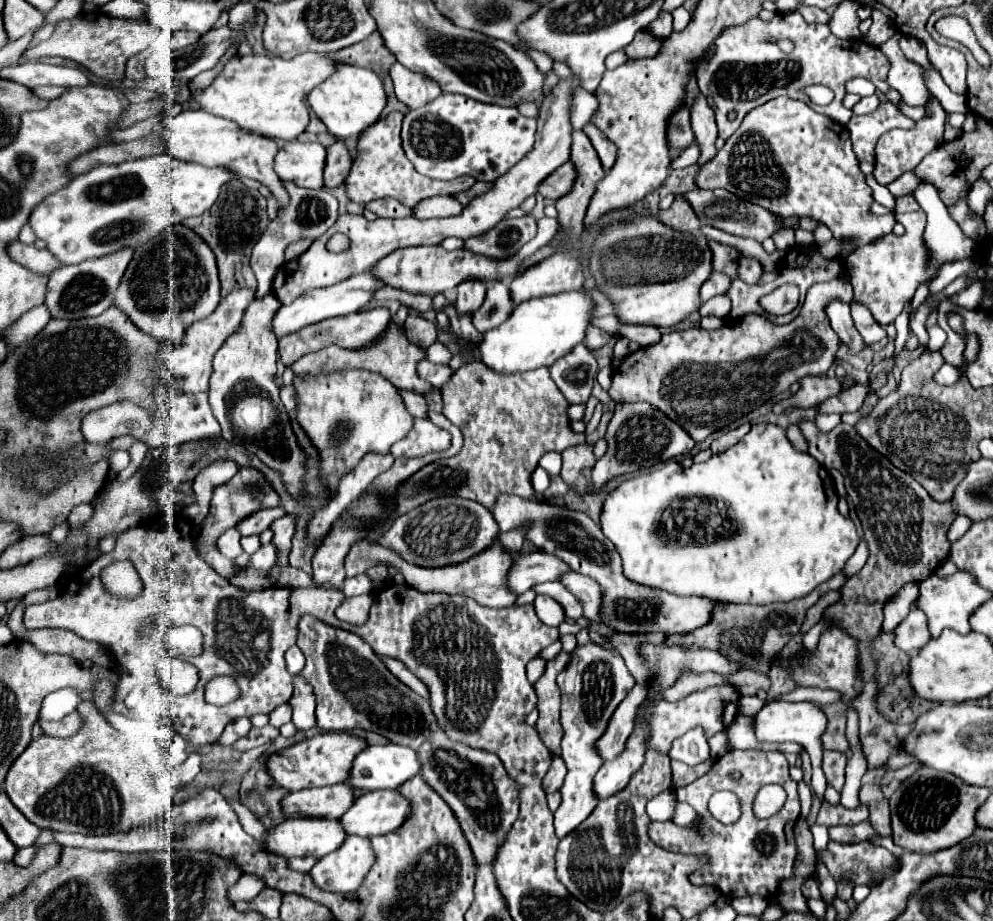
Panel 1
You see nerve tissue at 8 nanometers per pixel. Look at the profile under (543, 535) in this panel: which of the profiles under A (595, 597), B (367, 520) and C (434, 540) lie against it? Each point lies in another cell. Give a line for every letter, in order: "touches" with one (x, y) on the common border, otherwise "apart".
A: touches (602, 603)
B: touches (511, 494)
C: touches (495, 520)

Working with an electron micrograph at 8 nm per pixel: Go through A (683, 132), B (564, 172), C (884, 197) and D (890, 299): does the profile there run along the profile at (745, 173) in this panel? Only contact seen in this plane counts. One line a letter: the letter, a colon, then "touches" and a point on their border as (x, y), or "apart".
A: apart
B: apart
C: touches (870, 188)
D: touches (872, 240)

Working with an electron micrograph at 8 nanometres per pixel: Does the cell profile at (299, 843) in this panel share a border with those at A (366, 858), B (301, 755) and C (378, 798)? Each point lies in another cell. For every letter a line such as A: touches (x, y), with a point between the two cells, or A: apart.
A: touches (335, 850)
B: apart
C: touches (345, 826)

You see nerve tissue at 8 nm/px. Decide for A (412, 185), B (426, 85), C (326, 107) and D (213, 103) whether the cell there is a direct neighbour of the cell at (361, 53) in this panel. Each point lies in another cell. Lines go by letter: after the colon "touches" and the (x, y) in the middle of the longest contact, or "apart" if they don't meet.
A: touches (394, 111)
B: touches (389, 72)
C: touches (378, 75)
D: touches (334, 58)

